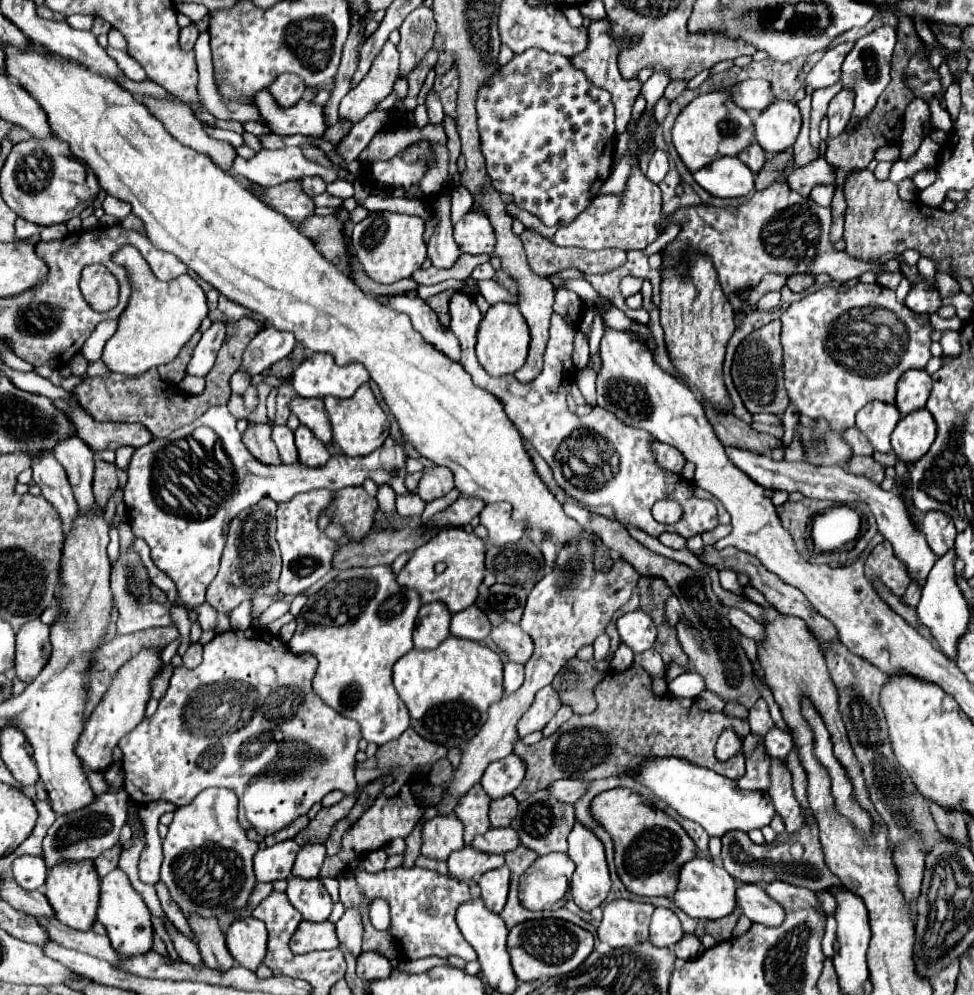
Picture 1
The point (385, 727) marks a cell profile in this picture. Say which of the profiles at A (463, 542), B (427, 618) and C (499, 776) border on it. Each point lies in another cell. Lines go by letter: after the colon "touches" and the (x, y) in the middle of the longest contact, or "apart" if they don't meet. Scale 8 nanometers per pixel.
A: touches (408, 589)
B: touches (415, 626)
C: apart

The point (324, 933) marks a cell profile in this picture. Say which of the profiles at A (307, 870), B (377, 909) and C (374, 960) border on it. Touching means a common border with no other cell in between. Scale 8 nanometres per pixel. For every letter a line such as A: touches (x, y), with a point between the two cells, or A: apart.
A: apart
B: apart
C: apart

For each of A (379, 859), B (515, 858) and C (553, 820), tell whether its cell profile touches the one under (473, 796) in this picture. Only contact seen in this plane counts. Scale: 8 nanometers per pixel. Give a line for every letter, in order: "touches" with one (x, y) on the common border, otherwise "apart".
A: apart
B: apart
C: apart

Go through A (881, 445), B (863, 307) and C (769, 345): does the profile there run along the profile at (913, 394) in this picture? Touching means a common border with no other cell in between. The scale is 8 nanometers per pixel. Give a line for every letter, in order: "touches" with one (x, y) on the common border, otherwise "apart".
A: touches (898, 409)
B: touches (900, 377)
C: apart

